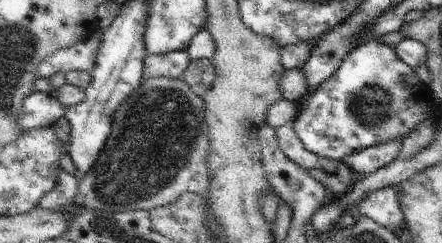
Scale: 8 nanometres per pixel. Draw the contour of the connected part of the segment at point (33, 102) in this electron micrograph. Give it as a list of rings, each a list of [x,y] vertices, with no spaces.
[[[35,90],[23,102],[17,127],[27,130],[47,129],[54,126],[65,115],[66,108],[59,103],[59,99],[51,93]]]

